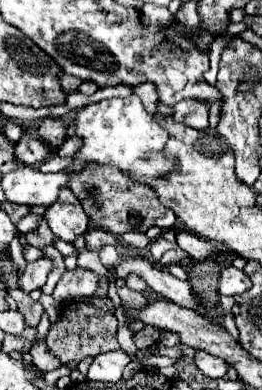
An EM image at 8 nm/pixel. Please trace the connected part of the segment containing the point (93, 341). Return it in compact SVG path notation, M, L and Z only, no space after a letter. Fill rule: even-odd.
M64 303L62 305L62 319L58 325L50 327L48 337L46 337L46 345L48 345L50 353L54 353L62 361L64 367L74 371L76 365L88 355L96 357L98 353L120 349L120 345L116 341L116 329L118 329L118 321L112 313L96 313L96 309L92 309L92 305Z

